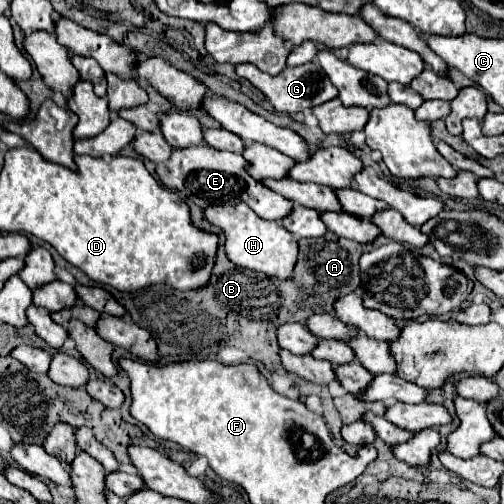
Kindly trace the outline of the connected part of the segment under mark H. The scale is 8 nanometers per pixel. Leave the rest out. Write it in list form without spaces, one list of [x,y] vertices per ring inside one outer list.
[[[212,206],[204,212],[204,218],[226,234],[226,254],[236,266],[244,266],[256,272],[262,272],[272,278],[292,278],[294,266],[298,262],[298,242],[296,238],[280,224],[280,222],[268,222],[254,214],[248,206]]]

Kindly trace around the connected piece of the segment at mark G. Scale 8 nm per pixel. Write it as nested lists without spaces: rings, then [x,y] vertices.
[[[314,62],[296,66],[296,68],[284,68],[276,76],[270,76],[270,74],[258,70],[254,64],[238,64],[236,66],[236,74],[246,78],[246,80],[250,80],[276,106],[278,112],[288,112],[288,114],[302,112],[302,110],[308,110],[312,106],[320,106],[322,102],[328,102],[328,100],[336,98],[334,86],[328,82],[328,78],[320,70],[320,66],[314,64]]]

